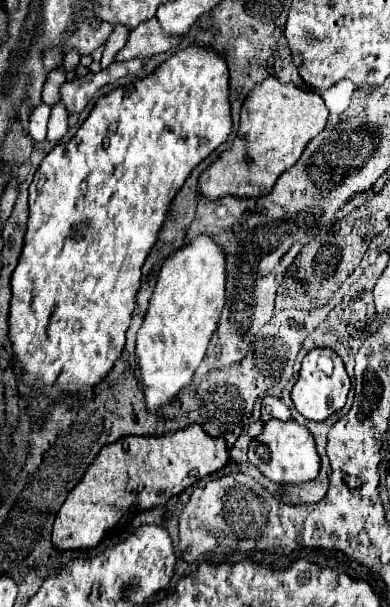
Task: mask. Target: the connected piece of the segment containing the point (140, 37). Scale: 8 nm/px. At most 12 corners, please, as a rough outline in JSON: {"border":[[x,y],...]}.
{"border":[[151,18],[131,30],[115,60],[151,58],[177,46]]}

